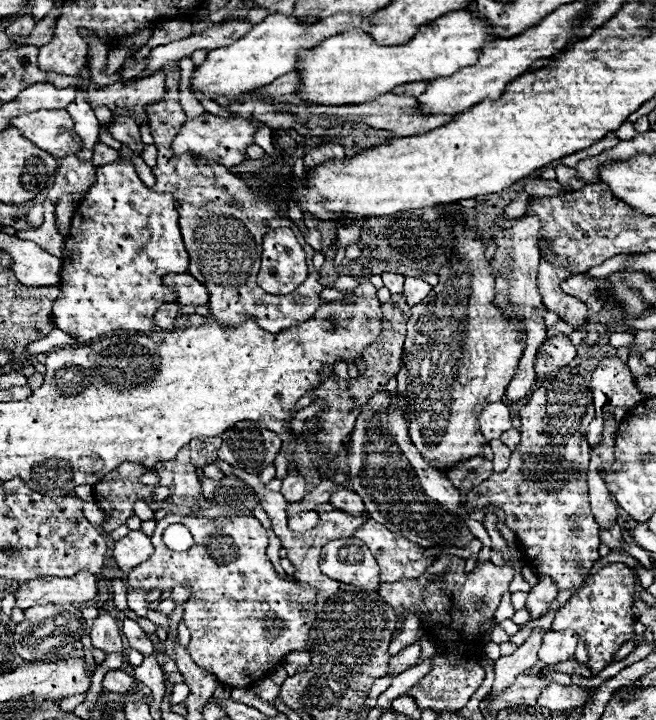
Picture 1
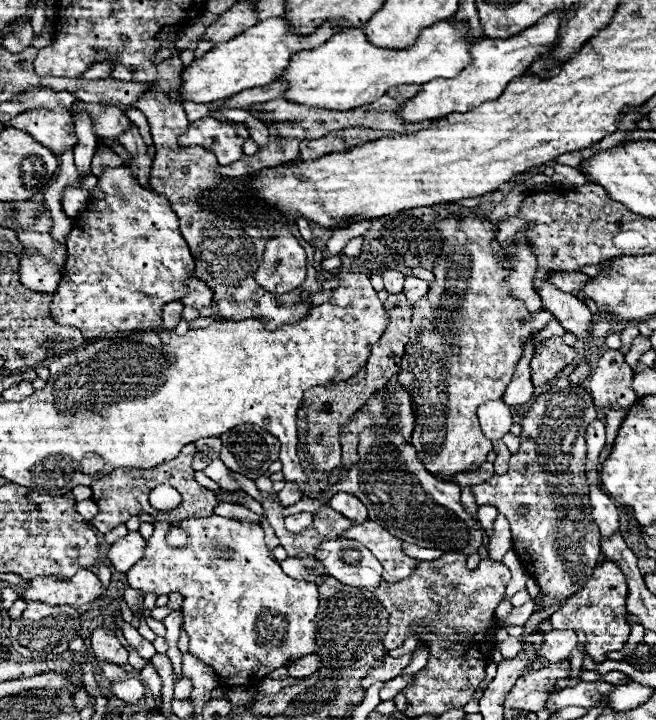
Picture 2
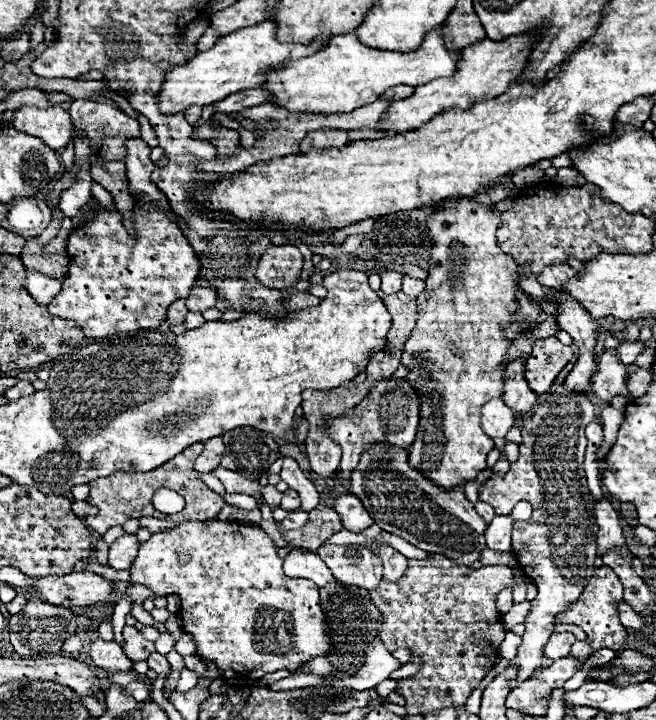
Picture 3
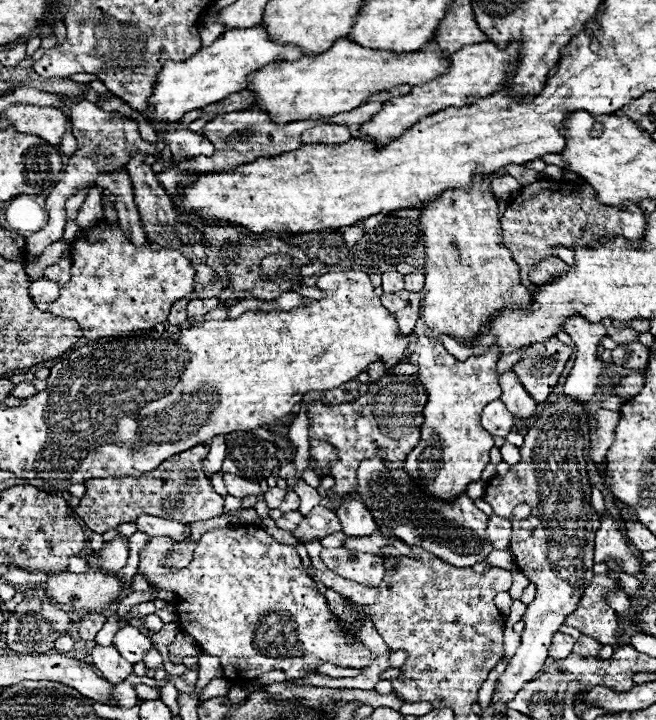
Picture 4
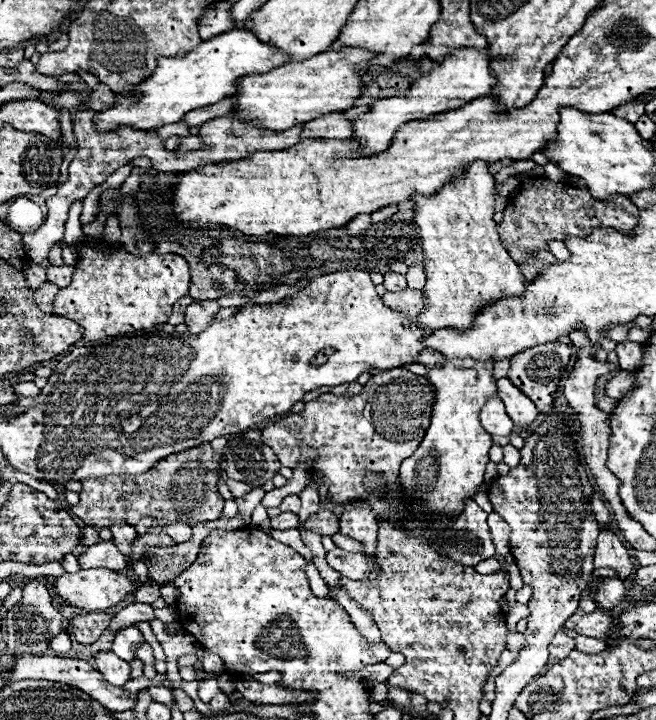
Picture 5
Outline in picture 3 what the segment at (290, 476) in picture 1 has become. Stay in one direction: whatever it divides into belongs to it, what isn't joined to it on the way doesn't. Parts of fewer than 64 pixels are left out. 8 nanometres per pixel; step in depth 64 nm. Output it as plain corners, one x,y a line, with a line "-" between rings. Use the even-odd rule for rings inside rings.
288,488
288,490
282,494
280,508
284,508
284,510
296,510
298,506
300,506
300,496
298,496
292,488

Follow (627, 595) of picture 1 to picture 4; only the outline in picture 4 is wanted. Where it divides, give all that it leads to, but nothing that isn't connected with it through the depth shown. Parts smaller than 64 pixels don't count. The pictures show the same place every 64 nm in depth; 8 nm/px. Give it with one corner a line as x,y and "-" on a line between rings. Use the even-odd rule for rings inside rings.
594,574
578,608
566,616
564,624
578,628
584,636
594,638
602,646
618,646
618,616
606,602
606,594
618,588
618,580
610,574

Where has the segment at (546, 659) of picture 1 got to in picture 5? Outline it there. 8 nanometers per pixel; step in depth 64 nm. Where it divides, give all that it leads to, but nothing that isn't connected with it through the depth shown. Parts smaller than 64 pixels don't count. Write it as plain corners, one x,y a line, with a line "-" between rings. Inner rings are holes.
558,632
558,634
552,638
552,642
550,642
550,656
552,656
552,658
562,660
562,658
566,658
572,650
574,650
574,640
572,640
570,636
566,636
564,632

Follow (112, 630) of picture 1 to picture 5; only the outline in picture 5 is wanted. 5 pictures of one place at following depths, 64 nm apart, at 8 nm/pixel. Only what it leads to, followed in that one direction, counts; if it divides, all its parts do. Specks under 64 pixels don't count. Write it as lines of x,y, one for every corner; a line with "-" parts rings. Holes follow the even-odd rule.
98,652
96,658
96,670
102,672
104,680
108,680
112,686
122,686
124,682
130,680
130,664
120,660
114,652

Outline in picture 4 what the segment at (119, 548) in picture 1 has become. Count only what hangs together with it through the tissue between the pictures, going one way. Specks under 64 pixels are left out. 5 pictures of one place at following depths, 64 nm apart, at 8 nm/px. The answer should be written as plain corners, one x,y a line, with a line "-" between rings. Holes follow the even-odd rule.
118,536
114,540
106,542
104,550
102,550
102,556
92,554
88,558
88,562
98,564
98,566
102,566
104,570
110,570
110,572
120,572
128,562
128,540

